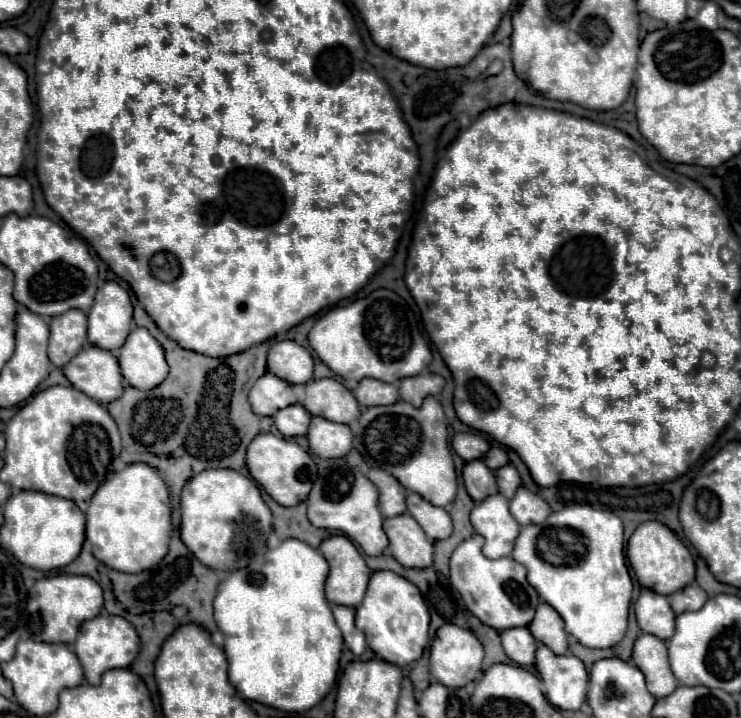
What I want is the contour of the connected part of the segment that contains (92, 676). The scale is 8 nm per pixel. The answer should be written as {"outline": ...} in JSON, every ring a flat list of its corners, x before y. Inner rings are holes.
{"outline":[[101,614,93,620,87,620,81,626,81,632,75,640,75,654,83,664,85,678,89,684,99,684,101,674,111,668,129,668,139,652,139,636,137,630,121,616,113,614]]}

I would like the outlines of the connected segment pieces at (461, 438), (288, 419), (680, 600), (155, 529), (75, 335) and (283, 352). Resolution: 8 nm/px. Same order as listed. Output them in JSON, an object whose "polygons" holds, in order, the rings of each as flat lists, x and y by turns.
{"polygons":[[[459,432,453,436,453,450,465,460,477,460,477,458,483,458,485,452,489,450,489,442,481,436,481,434,475,434,475,432]],[[291,404,283,410,279,410,275,416,275,426,277,430,291,438,291,436,299,436,299,434,307,434,307,428,309,428,309,420,311,420,311,414,303,408,303,404]],[[689,584,683,590,669,596,669,604,675,614,687,612,687,610,699,610,707,600,707,592,699,584]],[[129,464,121,472,115,472,91,498,91,506,87,510,87,540,93,544,93,554,97,560,107,564,119,572,143,572,153,568,167,554,169,538,171,538,171,502,169,488,161,480,159,472,149,464]],[[73,308,65,312,65,316,55,316,49,328,49,360,55,366,65,366,87,342,87,316,85,312]],[[281,340,271,346,267,368,289,384,307,384,313,378,313,358,309,350,293,340]]]}

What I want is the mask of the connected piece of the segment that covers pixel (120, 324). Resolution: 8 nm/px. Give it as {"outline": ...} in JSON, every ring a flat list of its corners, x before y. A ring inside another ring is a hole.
{"outline":[[111,280,97,290,95,304,89,310,89,342,105,350,119,350,133,320,129,292]]}

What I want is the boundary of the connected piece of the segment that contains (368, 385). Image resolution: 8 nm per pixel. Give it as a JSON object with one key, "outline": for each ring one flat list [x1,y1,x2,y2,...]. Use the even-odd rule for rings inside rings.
{"outline":[[365,378,359,382,359,388,355,390,355,398,361,406,385,406,399,400,397,386,385,384,381,380]]}

